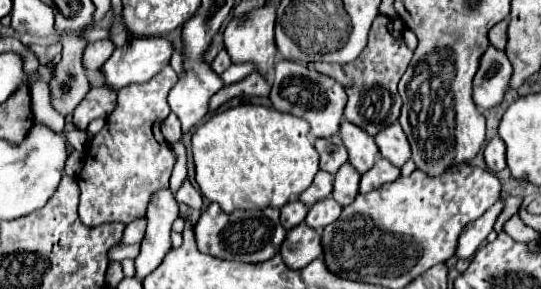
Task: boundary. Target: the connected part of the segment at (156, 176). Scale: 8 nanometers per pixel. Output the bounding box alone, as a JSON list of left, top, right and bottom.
[78,64,178,226]

